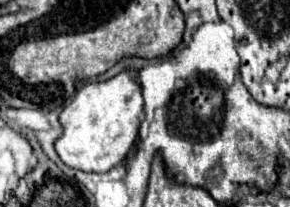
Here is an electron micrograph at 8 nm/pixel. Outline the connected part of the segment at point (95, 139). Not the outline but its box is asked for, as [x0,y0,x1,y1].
[54,71,144,173]

